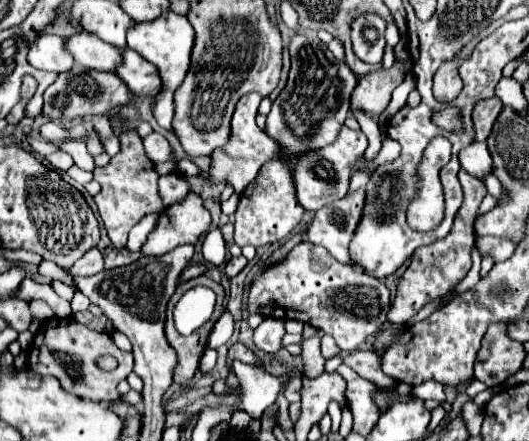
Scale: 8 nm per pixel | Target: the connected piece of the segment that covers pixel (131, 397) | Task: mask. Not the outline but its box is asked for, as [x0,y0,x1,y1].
[117,390,143,411]

